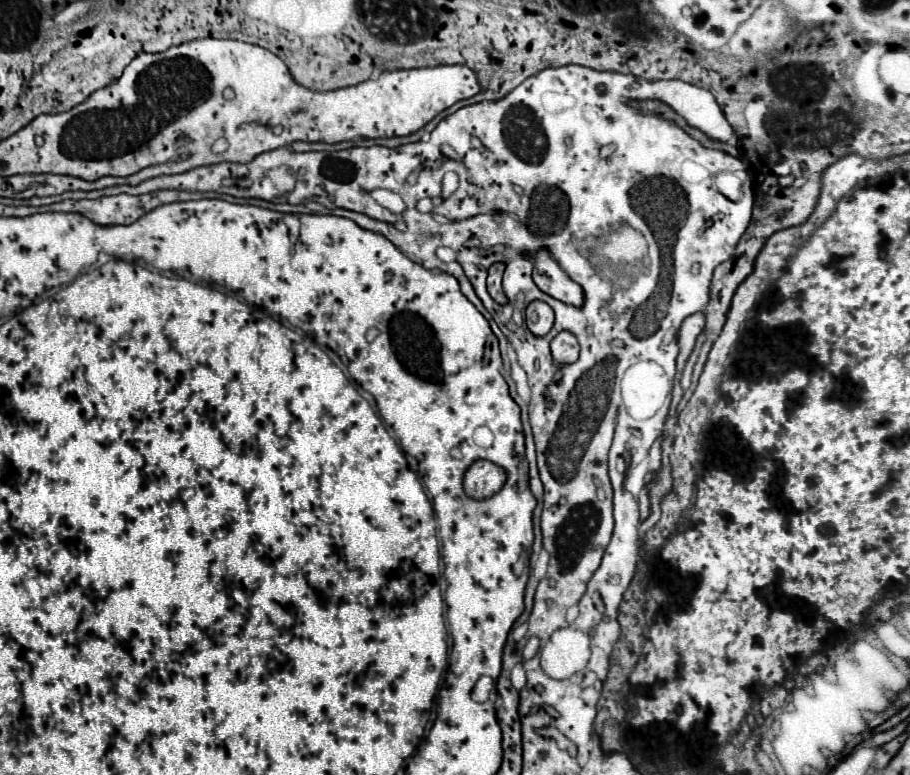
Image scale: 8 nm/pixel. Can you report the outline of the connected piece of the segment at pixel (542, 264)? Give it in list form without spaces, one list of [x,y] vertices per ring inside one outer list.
[[[539,249],[535,253],[535,267],[532,278],[535,285],[553,299],[579,307],[583,303],[583,289],[580,285],[567,277],[557,261],[551,257],[549,249]]]

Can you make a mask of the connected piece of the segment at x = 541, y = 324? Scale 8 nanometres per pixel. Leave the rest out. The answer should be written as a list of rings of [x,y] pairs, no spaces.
[[[533,301],[527,307],[525,317],[527,317],[529,331],[533,335],[537,335],[537,337],[547,335],[551,331],[551,327],[553,327],[553,309],[543,301]]]

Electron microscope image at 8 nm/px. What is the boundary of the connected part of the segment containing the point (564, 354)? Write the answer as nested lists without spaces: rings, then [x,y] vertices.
[[[561,331],[551,341],[551,353],[553,353],[553,359],[561,365],[575,363],[579,359],[579,343],[577,343],[575,335],[569,331]]]

